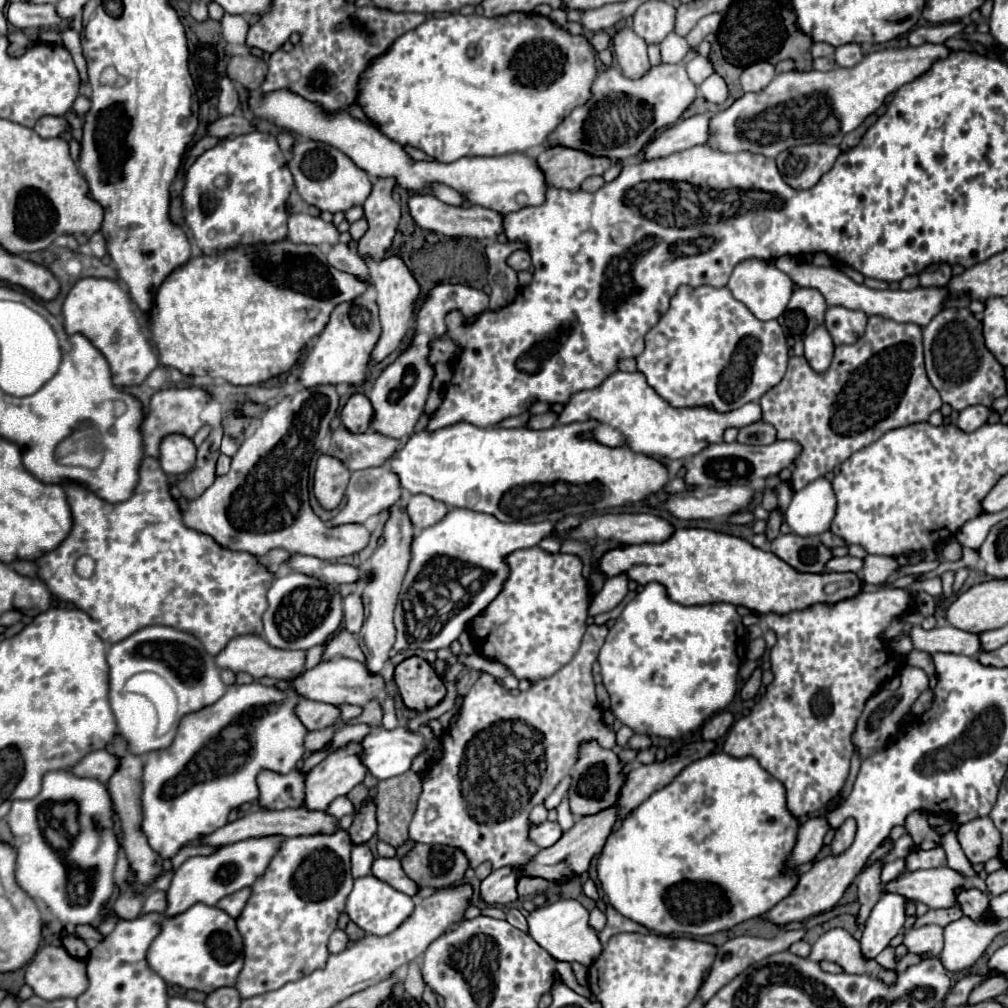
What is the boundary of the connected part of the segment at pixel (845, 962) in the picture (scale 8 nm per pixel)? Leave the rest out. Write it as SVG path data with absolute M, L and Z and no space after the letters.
M831 929L817 939L809 955L811 961L833 961L843 967L845 973L865 973L869 977L879 977L883 983L895 983L895 971L881 967L875 959L867 959L861 953L859 941L853 939L845 929Z

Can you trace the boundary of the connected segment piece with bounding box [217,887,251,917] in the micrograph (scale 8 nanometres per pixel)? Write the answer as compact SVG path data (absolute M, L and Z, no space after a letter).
M245 887L245 889L241 889L241 891L235 891L235 893L227 895L227 897L223 897L223 899L217 903L217 907L223 909L223 911L225 911L227 915L231 915L231 917L239 917L239 913L243 911L249 895L251 895L251 889Z

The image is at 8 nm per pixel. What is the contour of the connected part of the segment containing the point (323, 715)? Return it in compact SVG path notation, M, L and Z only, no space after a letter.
M305 697L299 701L295 711L309 731L325 729L325 727L331 727L339 721L339 707L337 705L319 703L319 701L311 701Z

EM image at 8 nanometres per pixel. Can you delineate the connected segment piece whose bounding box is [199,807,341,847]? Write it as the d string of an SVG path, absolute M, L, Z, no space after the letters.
M299 807L299 809L283 809L283 811L247 813L247 815L239 817L239 819L235 819L233 823L227 823L227 825L215 829L215 833L209 833L207 837L199 837L199 841L203 845L221 847L221 845L231 845L231 843L237 843L237 841L249 839L249 837L263 837L263 835L299 837L299 835L315 835L315 833L335 833L335 829L341 829L341 825L327 811L311 811L311 809Z

